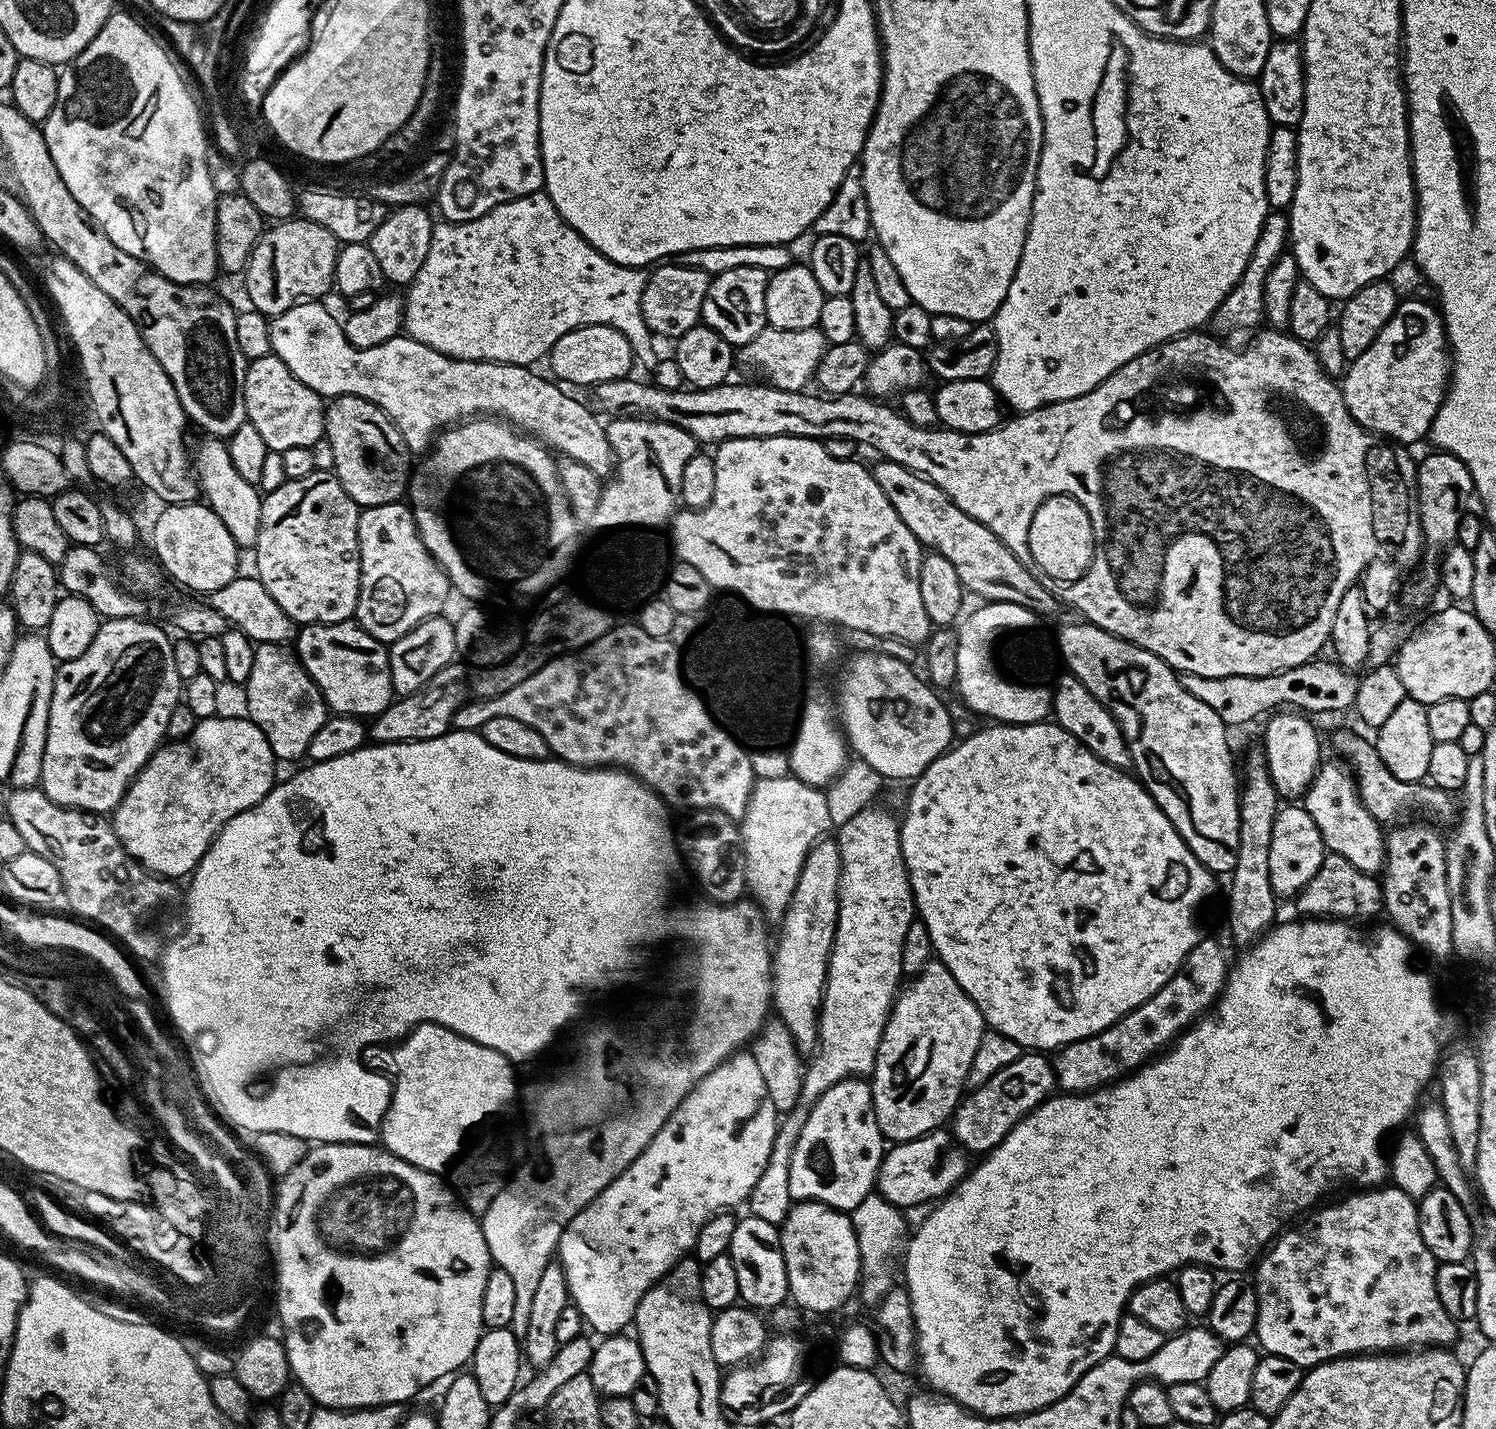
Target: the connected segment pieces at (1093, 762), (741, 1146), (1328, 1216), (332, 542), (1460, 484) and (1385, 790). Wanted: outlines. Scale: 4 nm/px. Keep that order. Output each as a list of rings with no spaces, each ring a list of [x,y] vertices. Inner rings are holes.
[[[996,722],[988,727],[992,728],[984,728],[966,737],[960,745],[949,747],[943,756],[926,766],[921,776],[911,781],[912,793],[904,808],[904,820],[899,821],[902,858],[918,918],[930,934],[933,953],[978,1006],[985,1025],[993,1032],[1006,1034],[1006,1038],[1014,1038],[1021,1049],[1055,1050],[1106,1030],[1115,1020],[1121,1020],[1126,1013],[1146,1003],[1180,970],[1190,950],[1202,939],[1200,907],[1215,894],[1217,877],[1194,858],[1190,846],[1186,846],[1170,818],[1162,814],[1135,775],[1102,762],[1102,758],[1095,756],[1077,736],[1071,736],[1059,724]]]
[[[748,1050],[735,1052],[729,1060],[723,1060],[682,1098],[646,1150],[605,1186],[564,1227],[560,1236],[558,1263],[564,1271],[571,1303],[576,1305],[589,1329],[600,1332],[601,1337],[623,1333],[627,1324],[629,1327],[635,1321],[636,1307],[646,1290],[695,1249],[698,1230],[714,1214],[736,1210],[747,1201],[770,1158],[777,1125],[776,1107],[770,1102],[758,1062],[754,1062]]]
[[[1373,1186],[1367,1190],[1353,1191],[1353,1196],[1332,1204],[1329,1208],[1317,1207],[1297,1228],[1288,1226],[1277,1235],[1274,1243],[1255,1261],[1256,1280],[1254,1287],[1258,1298],[1258,1318],[1256,1319],[1255,1339],[1260,1339],[1259,1347],[1267,1355],[1290,1358],[1290,1362],[1299,1364],[1307,1370],[1328,1360],[1338,1360],[1342,1356],[1361,1354],[1392,1354],[1397,1350],[1420,1350],[1425,1346],[1452,1346],[1456,1340],[1457,1321],[1442,1306],[1436,1289],[1436,1270],[1438,1262],[1432,1257],[1432,1251],[1420,1233],[1420,1213],[1417,1201],[1407,1196],[1401,1188],[1395,1186]]]
[[[317,470],[306,478],[285,480],[278,490],[263,497],[262,522],[258,530],[255,575],[270,590],[270,598],[290,614],[297,625],[337,624],[352,620],[360,589],[360,547],[358,546],[358,522],[362,511],[360,505],[342,490],[335,471]]]
[[[1432,450],[1423,461],[1419,461],[1416,470],[1416,494],[1420,506],[1420,531],[1424,534],[1427,547],[1443,549],[1449,542],[1455,541],[1462,507],[1473,495],[1472,475],[1470,470],[1454,454]]]
[[[1336,732],[1332,736],[1332,748],[1340,755],[1337,757],[1351,768],[1366,810],[1370,810],[1370,814],[1380,825],[1392,826],[1403,821],[1400,819],[1403,818],[1407,808],[1421,808],[1429,816],[1425,817],[1432,822],[1451,818],[1453,797],[1449,793],[1440,788],[1434,788],[1427,782],[1394,778],[1394,774],[1386,770],[1386,762],[1382,762],[1375,743],[1369,737],[1367,740],[1366,737],[1359,736],[1356,732]]]

